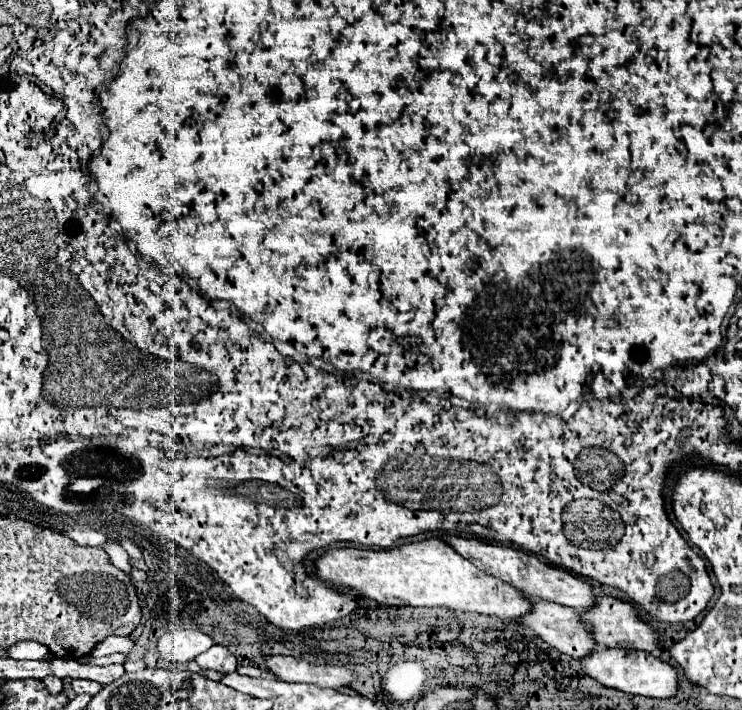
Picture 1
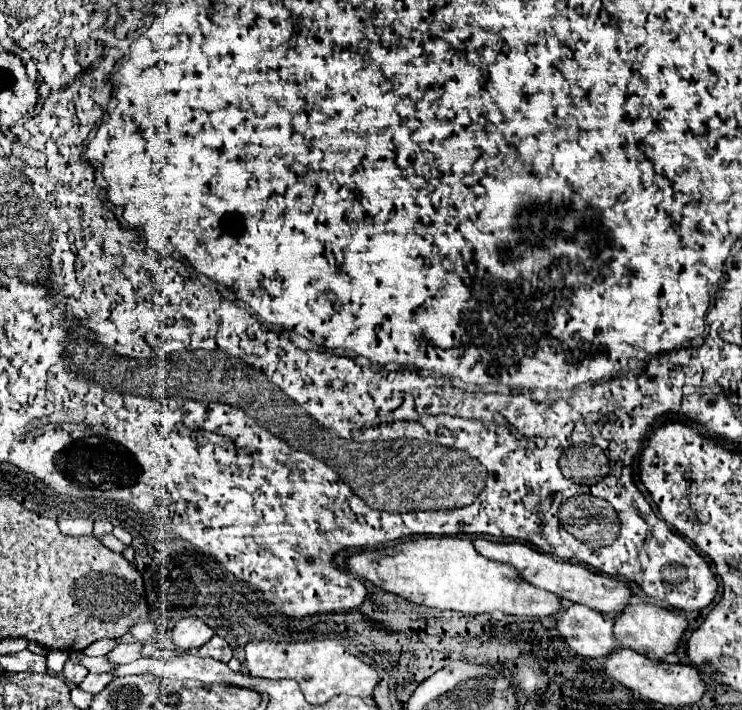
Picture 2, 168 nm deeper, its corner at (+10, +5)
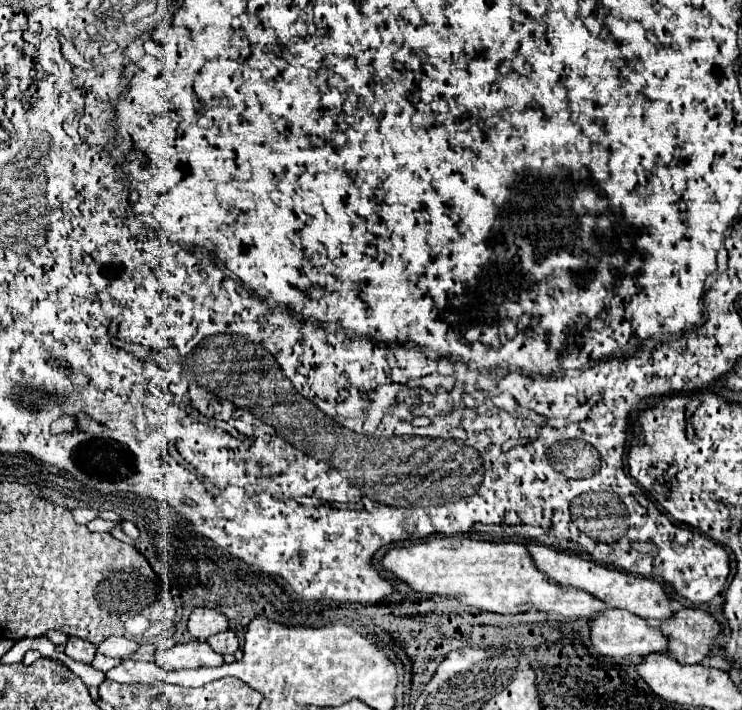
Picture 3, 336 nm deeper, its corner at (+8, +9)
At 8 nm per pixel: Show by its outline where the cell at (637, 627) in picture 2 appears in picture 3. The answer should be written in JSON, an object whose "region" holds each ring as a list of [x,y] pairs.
{"region":[[[682,609],[672,619],[662,621],[660,629],[668,637],[668,649],[670,649],[668,653],[682,665],[702,663],[708,657],[710,649],[714,647],[714,639],[722,633],[722,625],[702,609]]]}

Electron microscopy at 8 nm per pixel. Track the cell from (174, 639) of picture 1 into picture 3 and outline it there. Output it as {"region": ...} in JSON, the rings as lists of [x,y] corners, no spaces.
{"region":[[[194,609],[188,621],[188,631],[194,639],[206,641],[210,635],[228,629],[228,617],[216,609]]]}

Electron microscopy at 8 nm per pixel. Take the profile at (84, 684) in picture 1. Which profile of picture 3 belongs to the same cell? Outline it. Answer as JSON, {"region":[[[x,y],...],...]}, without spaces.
{"region":[[[70,637],[66,643],[66,651],[68,657],[72,657],[74,661],[82,661],[82,663],[92,663],[94,653],[96,653],[96,645],[92,645],[90,641],[82,641],[78,637]]]}

